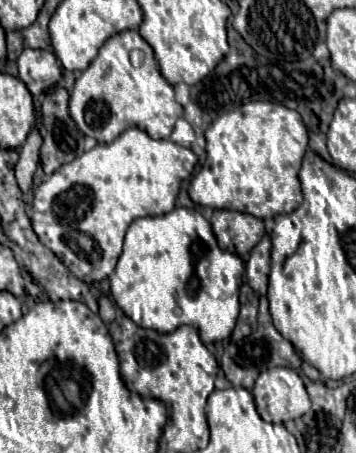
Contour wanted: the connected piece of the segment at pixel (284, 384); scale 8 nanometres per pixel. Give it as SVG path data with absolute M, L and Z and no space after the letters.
M274 367L264 371L254 385L256 409L268 423L298 419L310 409L310 399L300 375L294 369Z

